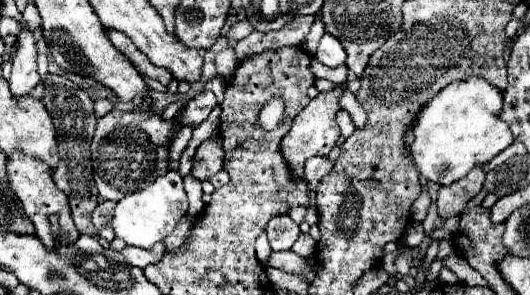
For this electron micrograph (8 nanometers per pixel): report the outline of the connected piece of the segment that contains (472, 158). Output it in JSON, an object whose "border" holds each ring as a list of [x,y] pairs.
{"border":[[[462,80],[442,88],[428,104],[418,112],[412,134],[414,142],[410,152],[414,156],[418,172],[442,186],[464,178],[474,166],[492,160],[498,152],[508,148],[514,138],[506,122],[500,120],[502,92],[486,80]]]}

